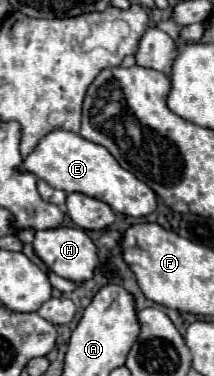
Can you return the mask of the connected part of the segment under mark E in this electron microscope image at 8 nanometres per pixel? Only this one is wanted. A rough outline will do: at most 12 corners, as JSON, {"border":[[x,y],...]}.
{"border":[[45,135],[19,171],[143,217],[157,195],[105,147]]}

